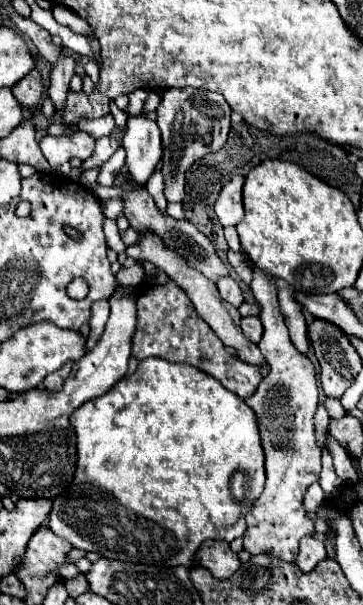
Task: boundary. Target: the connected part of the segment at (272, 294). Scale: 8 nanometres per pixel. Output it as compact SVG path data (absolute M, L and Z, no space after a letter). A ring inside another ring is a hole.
M253 269L253 281L249 287L261 307L259 319L263 323L263 337L259 341L259 349L265 355L271 371L261 381L257 393L245 399L259 421L265 449L267 483L247 515L243 549L247 549L251 555L269 553L293 563L301 537L313 535L315 531L313 521L305 515L303 497L307 487L319 479L321 471L321 451L315 445L313 425L313 415L317 411L317 379L311 361L301 355L289 339L283 315L279 311L275 279L265 271Z

